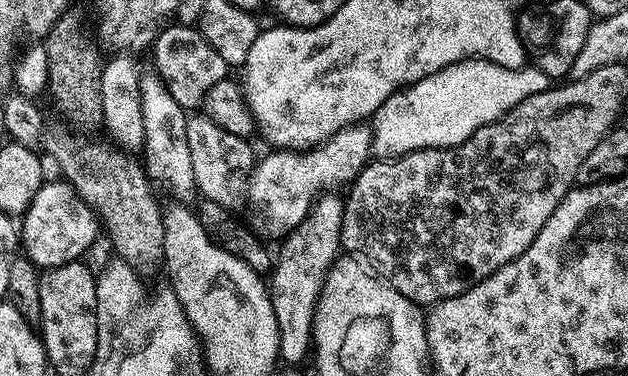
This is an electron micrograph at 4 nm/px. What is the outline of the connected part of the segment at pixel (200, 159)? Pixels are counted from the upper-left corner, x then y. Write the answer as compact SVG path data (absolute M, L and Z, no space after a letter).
M199 112L187 119L187 139L189 140L189 156L193 160L193 180L195 189L203 198L213 200L221 204L226 210L239 212L246 202L249 202L249 191L251 189L251 177L257 165L257 154L251 151L251 142L241 136L233 136L233 132L225 132L206 113Z

